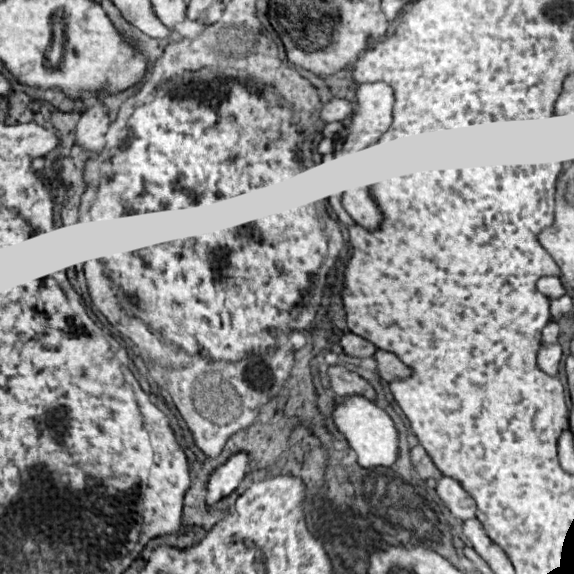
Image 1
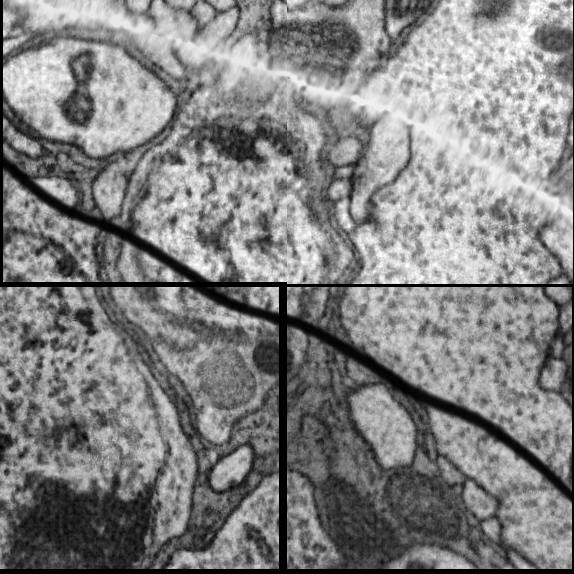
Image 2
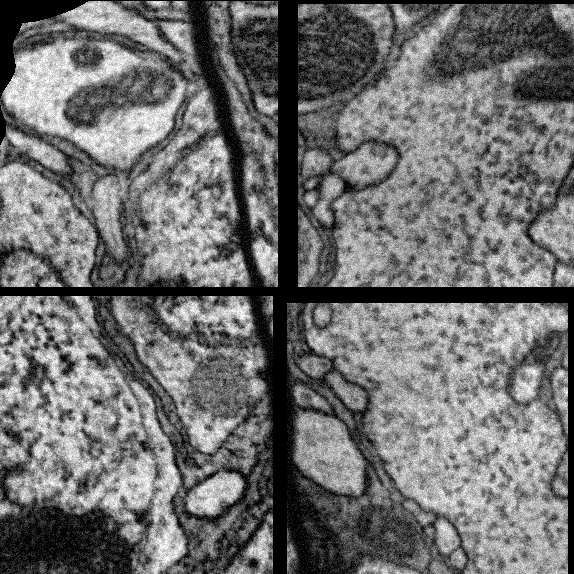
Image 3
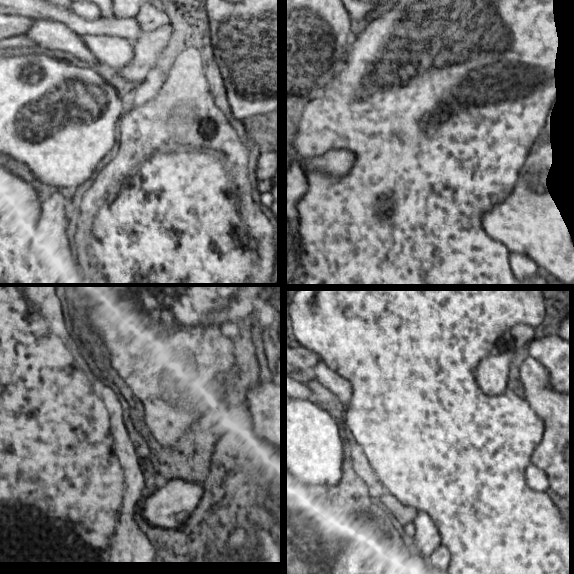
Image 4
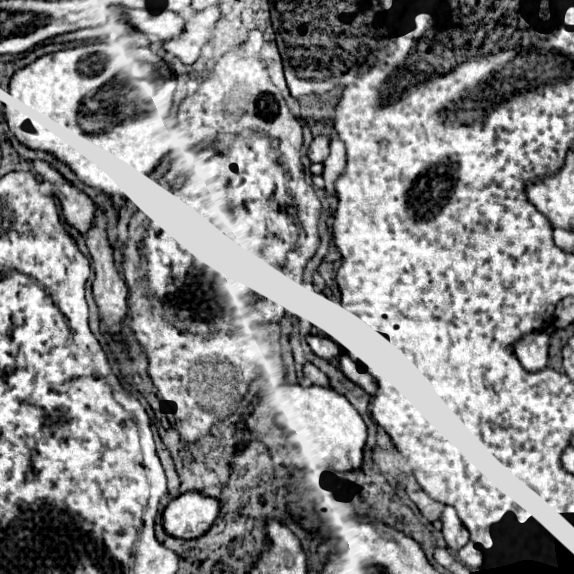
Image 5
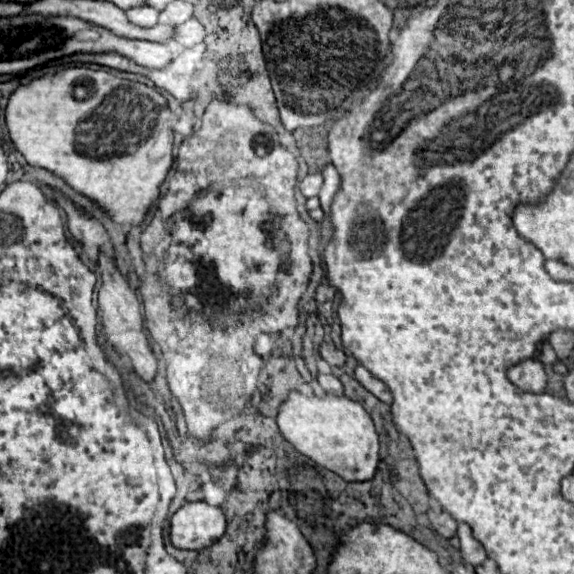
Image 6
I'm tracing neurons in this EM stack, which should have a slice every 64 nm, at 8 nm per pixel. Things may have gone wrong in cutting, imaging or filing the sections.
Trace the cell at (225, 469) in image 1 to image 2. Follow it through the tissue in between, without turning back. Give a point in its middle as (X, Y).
(232, 472)

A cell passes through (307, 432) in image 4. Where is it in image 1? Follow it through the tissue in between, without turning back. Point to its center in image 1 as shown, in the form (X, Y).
(372, 434)

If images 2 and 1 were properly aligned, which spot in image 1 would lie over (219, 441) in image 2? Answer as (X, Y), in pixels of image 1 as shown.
(208, 454)

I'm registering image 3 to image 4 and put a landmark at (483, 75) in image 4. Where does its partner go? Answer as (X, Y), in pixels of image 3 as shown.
(533, 78)

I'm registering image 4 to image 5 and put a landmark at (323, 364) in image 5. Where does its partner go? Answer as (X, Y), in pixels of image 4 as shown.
(294, 372)

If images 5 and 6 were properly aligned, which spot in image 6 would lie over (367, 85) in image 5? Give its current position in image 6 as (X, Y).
(363, 117)

